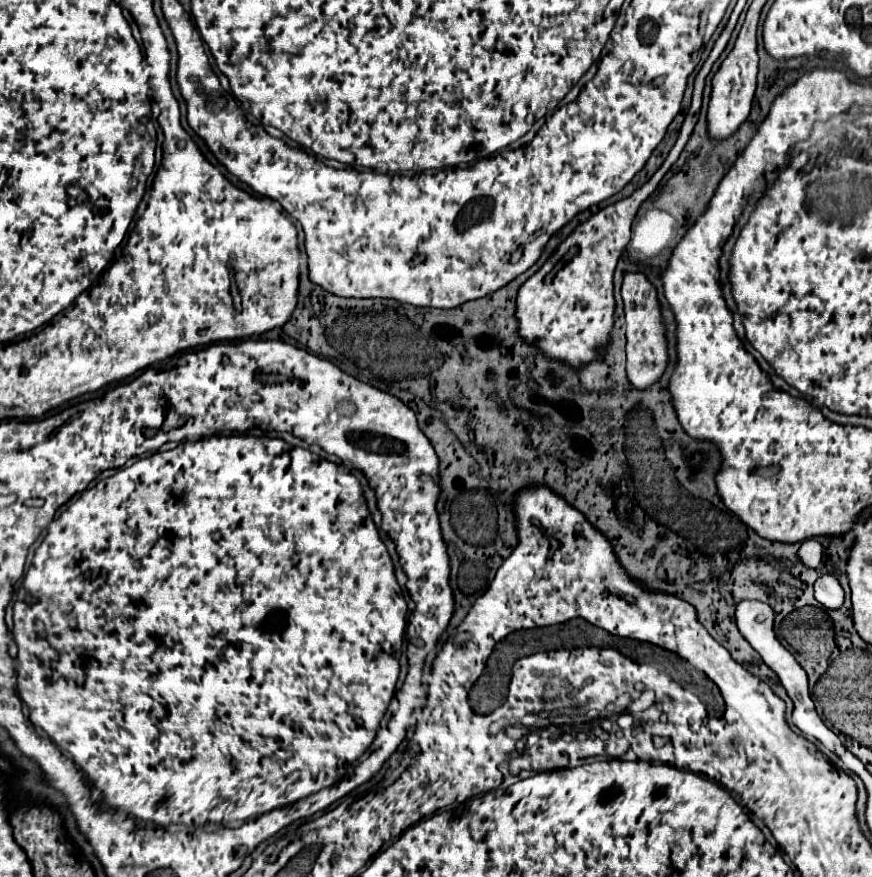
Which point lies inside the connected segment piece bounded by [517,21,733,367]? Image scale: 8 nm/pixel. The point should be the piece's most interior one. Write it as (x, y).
(566, 309)

